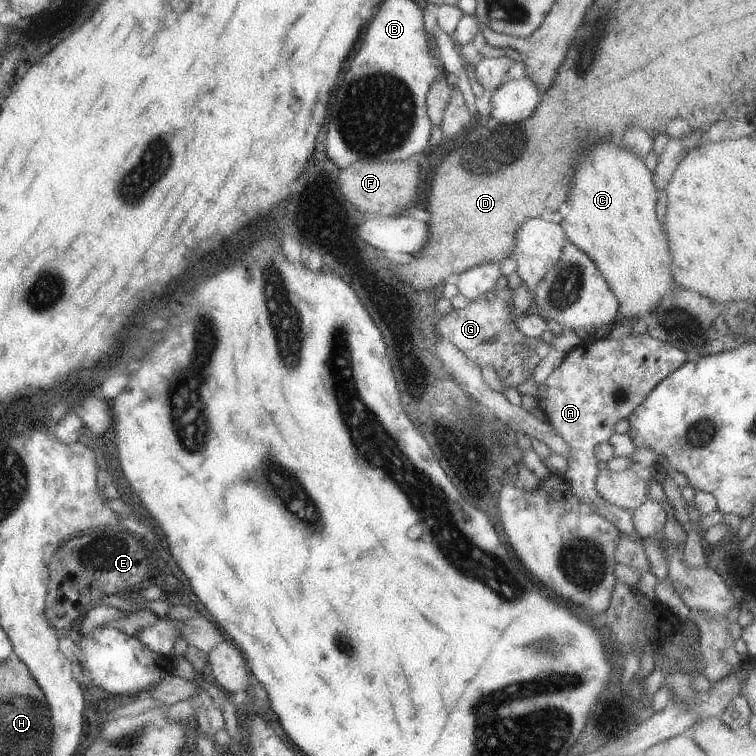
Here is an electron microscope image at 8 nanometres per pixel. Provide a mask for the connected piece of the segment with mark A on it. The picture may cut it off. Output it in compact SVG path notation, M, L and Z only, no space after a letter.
M647 332L643 334L629 334L621 340L612 340L609 337L583 340L574 346L563 358L557 368L538 386L536 393L537 408L544 414L550 428L570 449L570 458L564 476L570 483L570 490L574 496L591 506L591 509L603 519L609 520L615 529L629 539L639 538L632 524L632 512L616 505L607 503L594 490L594 481L598 474L597 461L593 450L597 444L607 441L614 434L614 425L627 419L635 408L652 392L652 389L665 378L681 367L689 359L687 352L674 345L652 338Z

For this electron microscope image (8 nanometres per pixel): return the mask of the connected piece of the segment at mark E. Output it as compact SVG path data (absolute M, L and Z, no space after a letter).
M97 527L65 540L49 558L44 597L44 616L56 632L74 632L85 613L105 600L105 596L125 595L138 590L147 572L147 554L137 536L119 527Z

